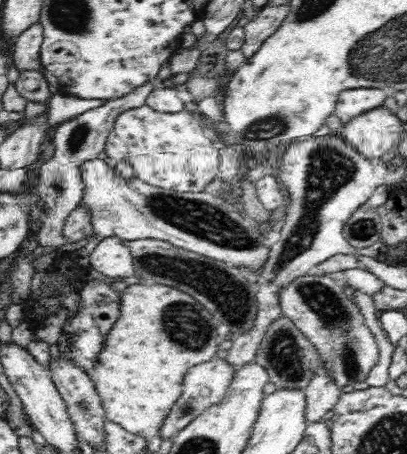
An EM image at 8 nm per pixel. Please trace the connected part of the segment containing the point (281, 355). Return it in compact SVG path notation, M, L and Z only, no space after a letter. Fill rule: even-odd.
M285 316L272 321L258 347L254 362L266 370L269 381L274 382L277 389L306 389L316 368L321 366L320 354L314 345Z

